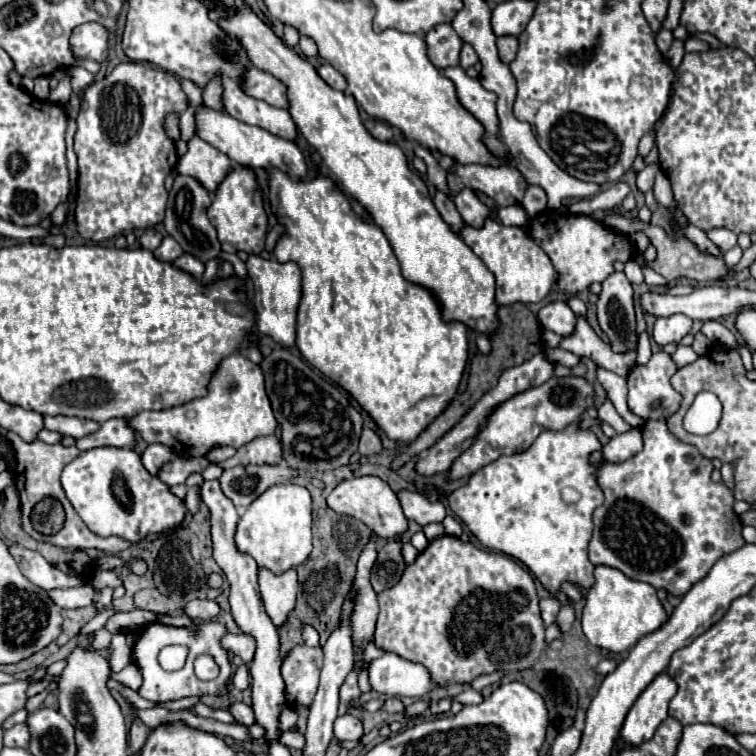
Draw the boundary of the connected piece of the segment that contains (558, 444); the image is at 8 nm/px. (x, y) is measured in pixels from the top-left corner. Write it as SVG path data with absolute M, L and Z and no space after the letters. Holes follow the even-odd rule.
M584 416L560 432L542 432L536 442L520 454L500 456L472 474L468 482L454 490L448 498L452 512L470 528L482 546L520 560L550 594L558 594L562 582L582 588L590 588L594 584L594 566L588 560L588 542L592 536L592 512L604 502L604 494L598 486L596 466L590 462L590 456L600 452L602 444L590 428L580 428L582 420ZM564 486L572 486L580 492L580 500L576 504L562 502L560 490Z

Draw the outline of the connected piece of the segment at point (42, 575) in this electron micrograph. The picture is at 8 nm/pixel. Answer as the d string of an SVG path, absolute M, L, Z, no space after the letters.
M10 546L8 548L10 554L14 556L14 560L18 562L22 574L32 582L36 584L38 588L42 590L54 590L54 588L70 588L70 586L78 586L78 578L72 578L72 576L66 576L62 574L62 570L58 568L52 568L42 554L34 552L34 550L28 550L24 546Z

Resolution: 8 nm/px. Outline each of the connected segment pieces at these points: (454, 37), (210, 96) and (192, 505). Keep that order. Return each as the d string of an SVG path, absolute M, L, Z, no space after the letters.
M440 24L440 26L432 28L432 32L426 34L426 42L428 42L430 62L436 68L444 70L448 66L458 66L462 40L450 24Z
M214 78L206 88L204 88L204 94L202 94L202 100L206 106L214 108L214 110L222 110L222 102L220 102L220 96L222 96L222 86L220 86L220 78Z
M192 486L192 488L188 488L186 498L184 498L184 504L186 504L190 516L194 516L194 514L198 512L198 508L200 508L200 504L202 504L202 500L200 500L200 486Z

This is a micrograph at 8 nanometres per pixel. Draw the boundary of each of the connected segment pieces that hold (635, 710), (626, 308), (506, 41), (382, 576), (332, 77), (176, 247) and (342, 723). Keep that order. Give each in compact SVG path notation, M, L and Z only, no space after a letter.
M666 672L656 676L626 714L620 738L634 748L650 740L658 724L668 716L668 700L674 694L676 694L676 682Z
M614 272L602 282L602 292L596 302L596 316L602 332L610 340L612 352L626 354L637 350L634 290L624 272Z
M502 36L496 40L498 46L498 56L504 64L510 64L516 58L516 50L518 50L518 40L514 36Z
M388 540L380 552L378 558L372 566L370 574L370 584L376 592L382 592L386 588L392 588L398 584L406 564L402 558L402 544L398 540Z
M322 64L322 66L318 68L318 74L320 74L320 78L322 78L328 86L332 86L334 90L346 90L346 80L344 80L344 76L342 76L336 68L332 68L330 64Z
M166 236L162 240L162 244L154 250L154 256L158 260L164 260L164 262L174 262L176 256L180 256L180 254L182 254L182 248L180 248L180 244L172 236Z
M344 714L334 722L334 736L338 740L360 740L362 734L362 722L352 714Z

